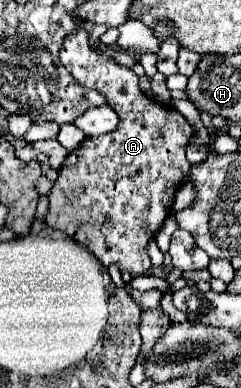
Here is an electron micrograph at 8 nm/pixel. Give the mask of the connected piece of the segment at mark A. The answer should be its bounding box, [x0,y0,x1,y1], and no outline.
[46,29,192,275]

